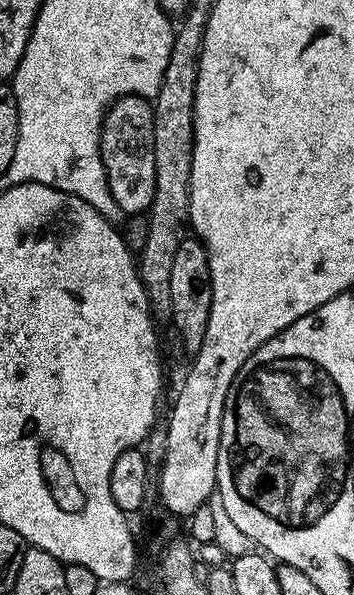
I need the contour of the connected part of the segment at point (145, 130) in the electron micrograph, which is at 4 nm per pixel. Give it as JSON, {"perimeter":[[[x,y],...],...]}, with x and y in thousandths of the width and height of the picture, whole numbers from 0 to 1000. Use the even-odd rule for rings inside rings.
{"perimeter":[[[347,160],[331,166],[288,200],[282,224],[282,264],[294,277],[294,291],[305,304],[305,318],[316,324],[316,338],[339,345],[347,363],[390,365],[421,356],[429,338],[441,331],[441,257],[429,210],[435,208],[435,183],[427,168],[401,166],[393,160]]]}

